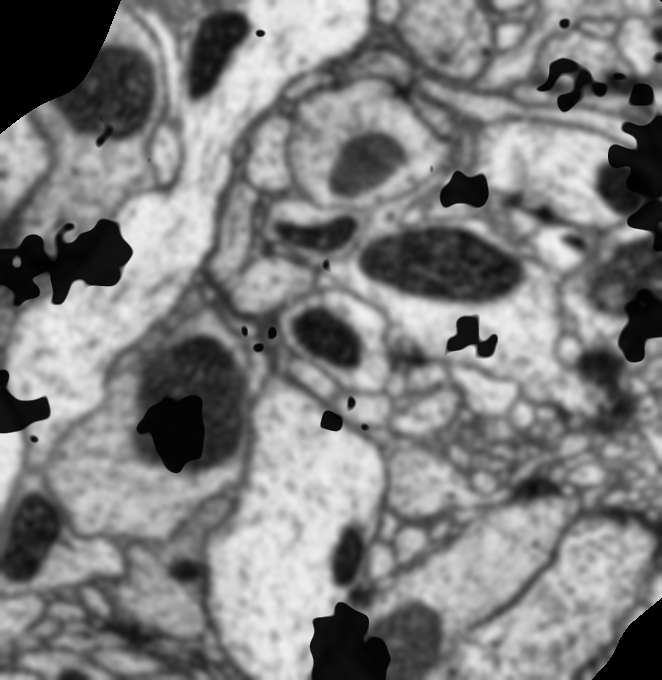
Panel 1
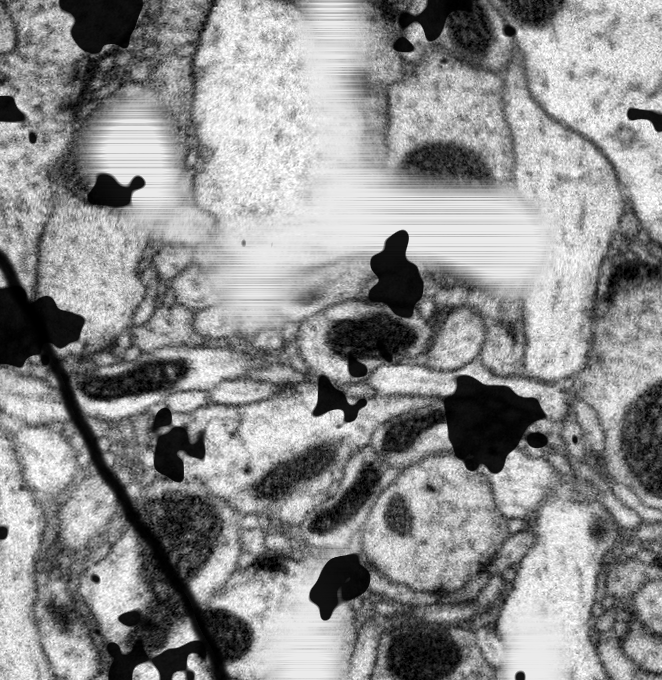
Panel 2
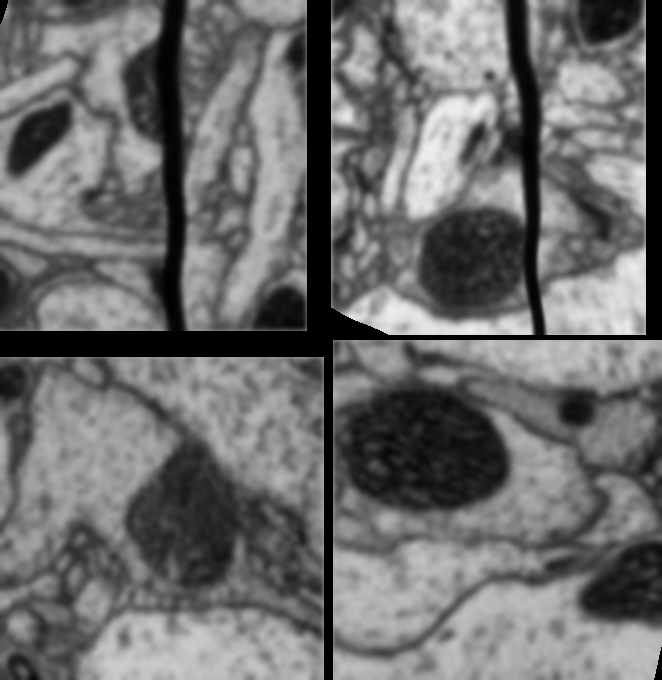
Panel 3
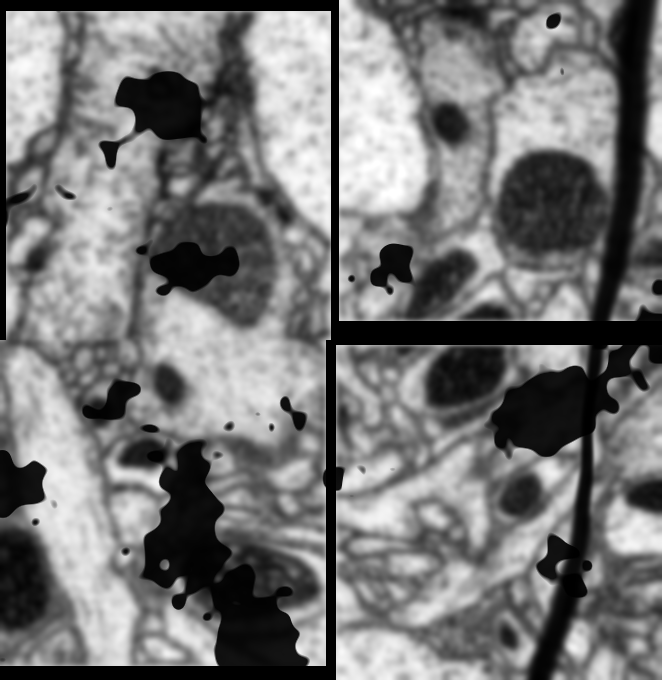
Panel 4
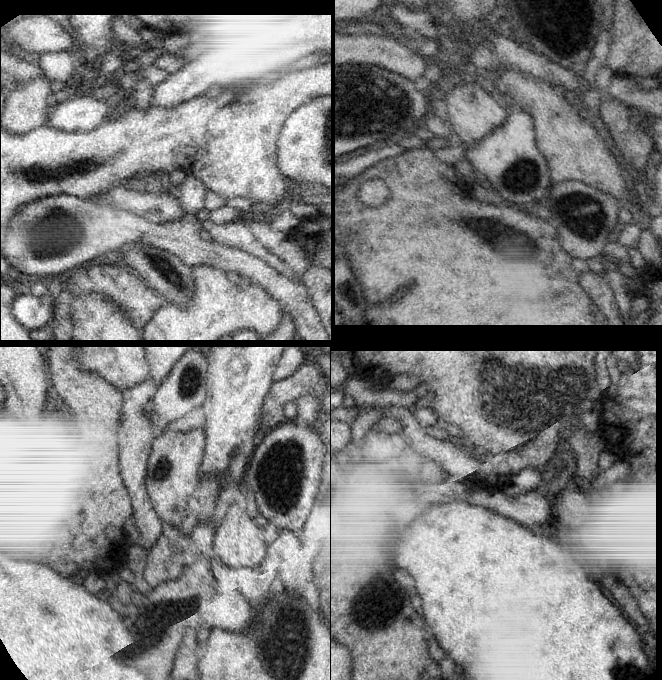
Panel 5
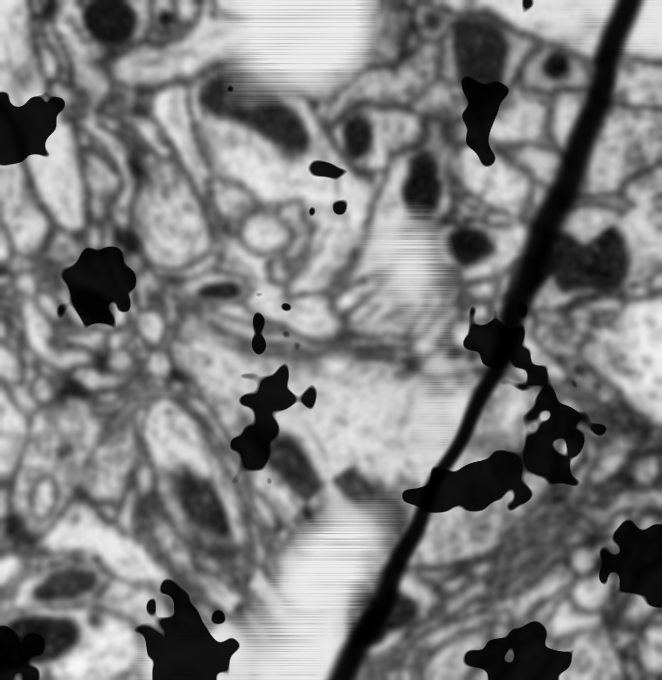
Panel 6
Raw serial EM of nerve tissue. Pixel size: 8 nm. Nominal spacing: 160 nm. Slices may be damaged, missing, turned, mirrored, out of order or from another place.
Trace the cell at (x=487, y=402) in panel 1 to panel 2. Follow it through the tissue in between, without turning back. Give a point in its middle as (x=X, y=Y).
(x=234, y=393)

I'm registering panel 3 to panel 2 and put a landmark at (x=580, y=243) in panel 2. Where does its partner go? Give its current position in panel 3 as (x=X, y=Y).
(x=635, y=192)

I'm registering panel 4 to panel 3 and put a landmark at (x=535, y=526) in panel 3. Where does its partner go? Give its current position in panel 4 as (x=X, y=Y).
(x=592, y=114)

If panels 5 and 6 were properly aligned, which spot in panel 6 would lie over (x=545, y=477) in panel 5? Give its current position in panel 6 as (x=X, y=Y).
(x=600, y=453)

